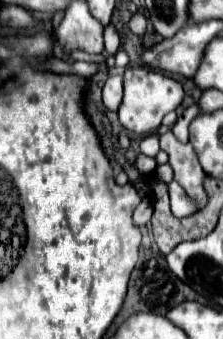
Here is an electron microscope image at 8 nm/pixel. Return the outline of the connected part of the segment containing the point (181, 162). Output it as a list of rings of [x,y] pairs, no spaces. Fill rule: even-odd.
[[[165,132],[159,136],[161,150],[169,154],[169,164],[175,170],[175,180],[187,190],[191,198],[197,200],[197,204],[203,208],[207,204],[207,194],[203,190],[203,178],[205,172],[199,164],[199,158],[195,154],[195,148],[191,144],[179,142],[173,132]]]

